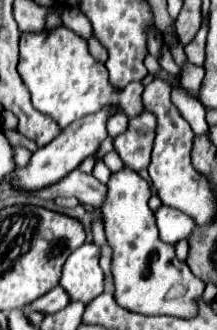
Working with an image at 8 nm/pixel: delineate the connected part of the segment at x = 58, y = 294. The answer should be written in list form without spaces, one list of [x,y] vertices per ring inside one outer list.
[[[56,286],[56,288],[52,288],[52,292],[46,292],[40,300],[34,300],[30,306],[26,306],[24,314],[32,312],[32,310],[40,310],[44,314],[52,314],[52,312],[62,310],[68,302],[70,302],[68,292],[64,292],[62,286]]]

